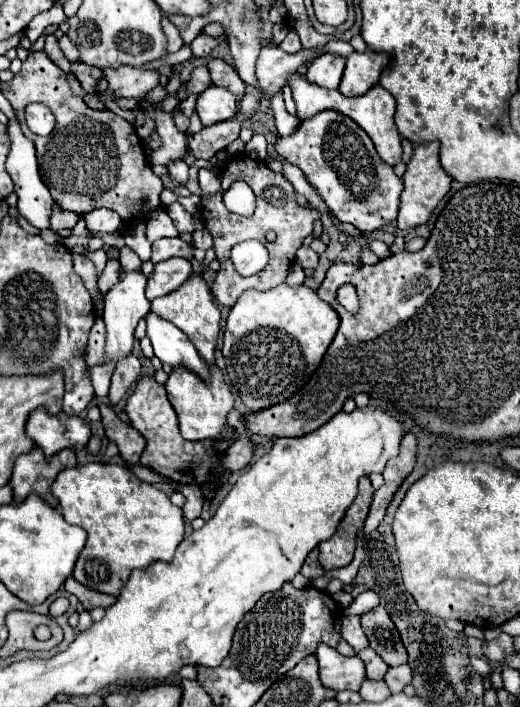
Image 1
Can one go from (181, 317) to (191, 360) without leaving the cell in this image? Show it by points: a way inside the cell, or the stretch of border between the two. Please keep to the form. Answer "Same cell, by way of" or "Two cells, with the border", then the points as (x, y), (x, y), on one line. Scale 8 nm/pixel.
Two cells, with the border (150, 312), (154, 312), (160, 319), (167, 320), (167, 322), (175, 324), (179, 330), (182, 330), (195, 345), (199, 356), (208, 365)

